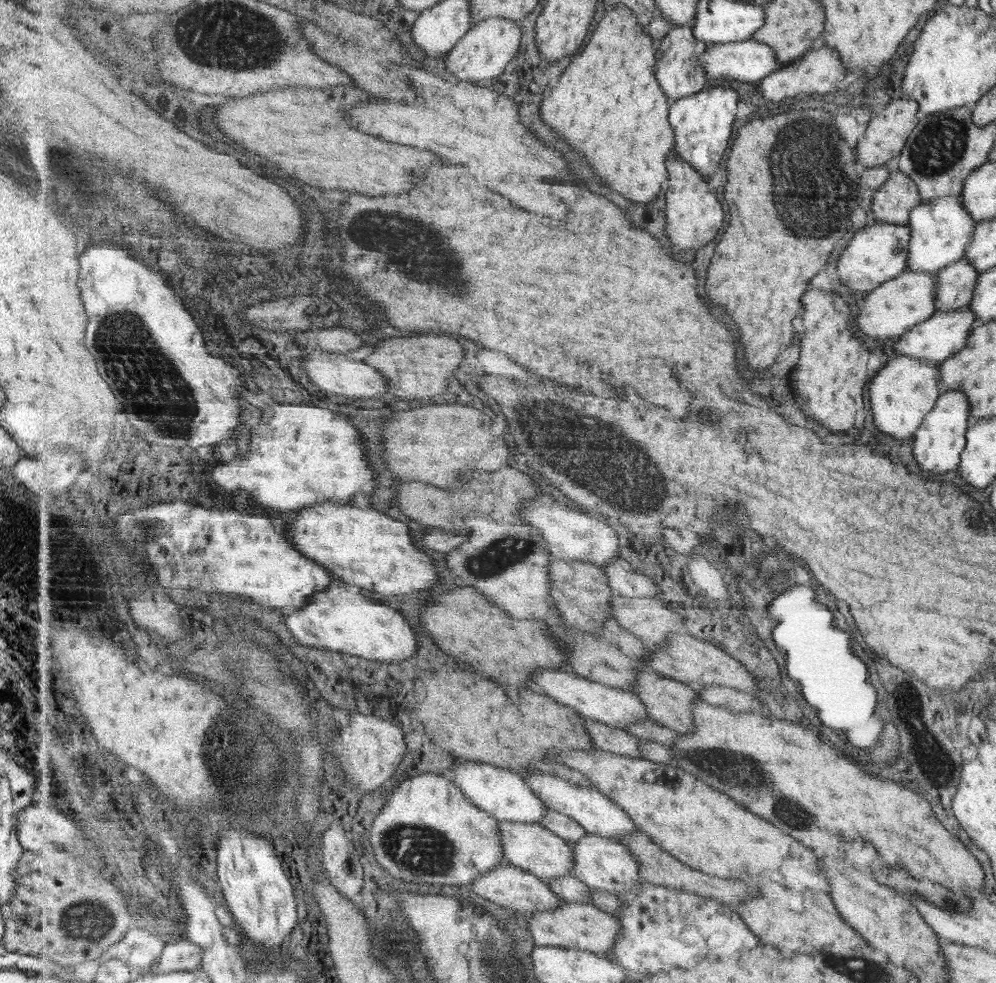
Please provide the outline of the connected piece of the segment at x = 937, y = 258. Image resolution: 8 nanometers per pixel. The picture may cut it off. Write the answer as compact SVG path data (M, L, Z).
M941 196L914 207L906 226L910 229L908 268L911 272L936 273L963 258L973 236L975 221L964 207L961 196Z

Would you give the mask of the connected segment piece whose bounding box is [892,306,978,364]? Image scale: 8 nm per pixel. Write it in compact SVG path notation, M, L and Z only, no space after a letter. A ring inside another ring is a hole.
M967 306L961 307L954 312L938 312L935 310L933 316L911 327L909 331L898 336L893 341L895 354L901 356L915 356L917 360L927 360L927 362L942 363L945 359L957 354L966 346L970 332L976 323L975 312Z

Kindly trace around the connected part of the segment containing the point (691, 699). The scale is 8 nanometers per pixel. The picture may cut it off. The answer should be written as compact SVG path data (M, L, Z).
M652 667L639 670L639 677L637 677L637 683L633 688L633 692L641 698L641 702L646 704L651 719L660 722L663 726L673 728L673 730L687 733L695 731L693 705L695 705L696 700L701 700L695 691L694 685L673 680L670 675L656 672Z

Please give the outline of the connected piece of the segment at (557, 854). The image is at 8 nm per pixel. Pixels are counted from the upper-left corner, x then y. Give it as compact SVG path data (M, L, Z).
M500 821L500 824L502 825L503 850L507 856L506 861L511 865L522 868L547 882L573 875L575 848L571 842L545 828L541 822Z

